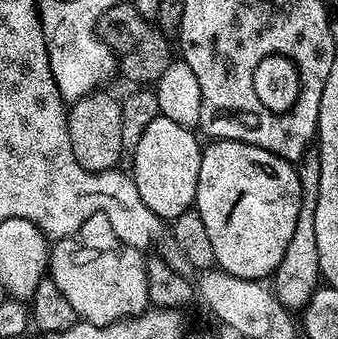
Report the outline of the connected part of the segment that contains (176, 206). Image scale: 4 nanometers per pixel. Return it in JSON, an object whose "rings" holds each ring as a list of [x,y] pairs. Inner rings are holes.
{"rings":[[[159,117],[144,128],[140,144],[132,151],[134,170],[132,177],[144,204],[156,217],[163,220],[178,218],[194,206],[196,184],[200,176],[200,160],[203,147],[194,139],[195,131],[176,124],[176,120]]]}

